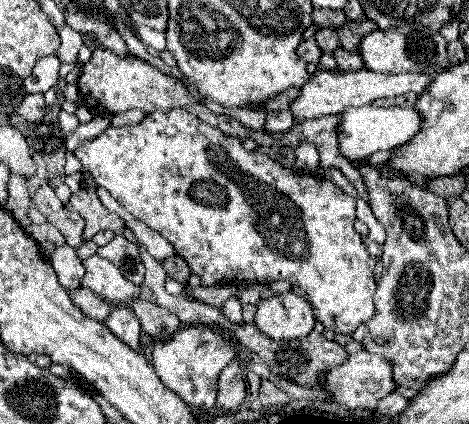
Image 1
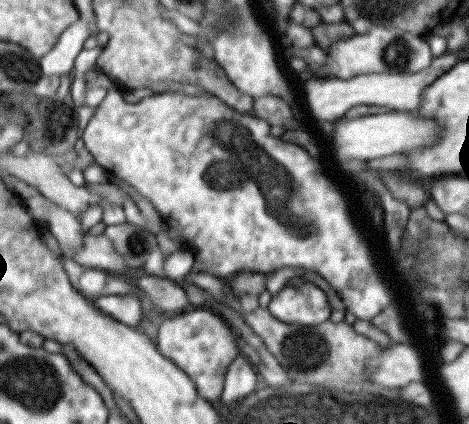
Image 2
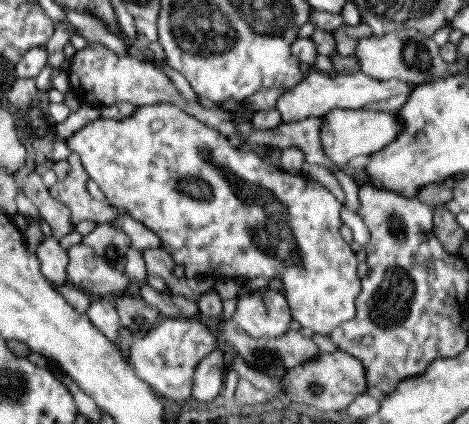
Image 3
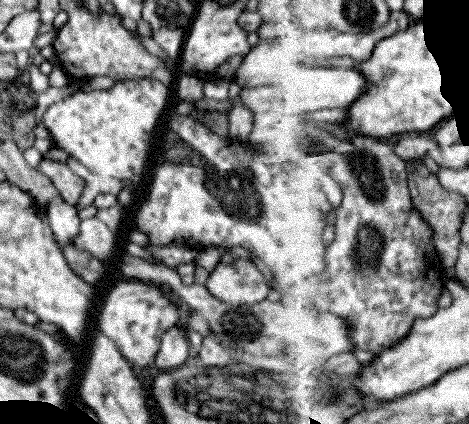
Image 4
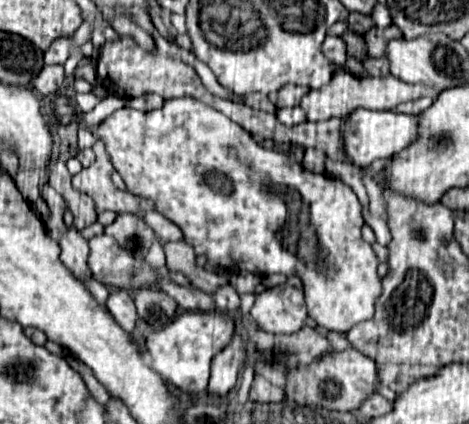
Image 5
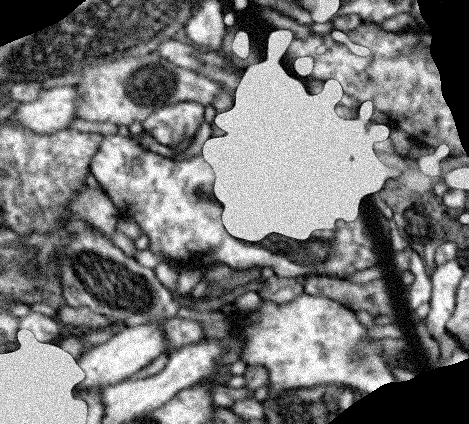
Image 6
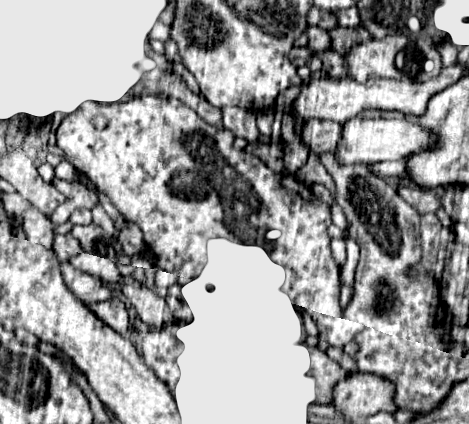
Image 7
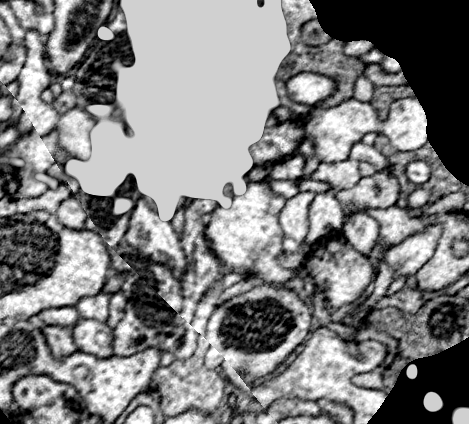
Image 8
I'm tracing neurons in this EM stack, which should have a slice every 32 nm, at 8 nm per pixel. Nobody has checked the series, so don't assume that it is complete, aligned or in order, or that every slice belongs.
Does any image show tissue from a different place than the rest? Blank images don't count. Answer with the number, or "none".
8

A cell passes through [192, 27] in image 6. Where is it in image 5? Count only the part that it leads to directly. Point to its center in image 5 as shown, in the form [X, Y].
[226, 367]

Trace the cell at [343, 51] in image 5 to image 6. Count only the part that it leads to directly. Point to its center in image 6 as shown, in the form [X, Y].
[255, 376]

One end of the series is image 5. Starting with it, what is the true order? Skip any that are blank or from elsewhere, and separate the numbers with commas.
5, 3, 1, 4, 7, 2, 6

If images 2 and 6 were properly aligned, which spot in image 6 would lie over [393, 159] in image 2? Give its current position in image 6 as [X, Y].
[104, 337]

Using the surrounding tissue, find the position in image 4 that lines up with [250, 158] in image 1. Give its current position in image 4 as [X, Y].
[179, 121]

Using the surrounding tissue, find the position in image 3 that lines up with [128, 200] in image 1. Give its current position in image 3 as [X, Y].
[113, 191]

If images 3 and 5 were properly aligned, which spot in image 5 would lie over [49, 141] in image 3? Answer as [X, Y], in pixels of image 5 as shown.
[74, 130]

